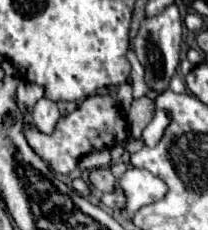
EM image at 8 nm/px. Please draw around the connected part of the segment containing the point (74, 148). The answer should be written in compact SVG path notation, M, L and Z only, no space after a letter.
M95 94L79 102L69 114L61 116L61 120L55 124L53 134L43 134L33 124L25 124L23 134L33 152L45 160L53 172L71 174L83 156L95 150L111 148L115 144L123 144L129 136L129 122L125 116L121 116L121 106L111 94Z

